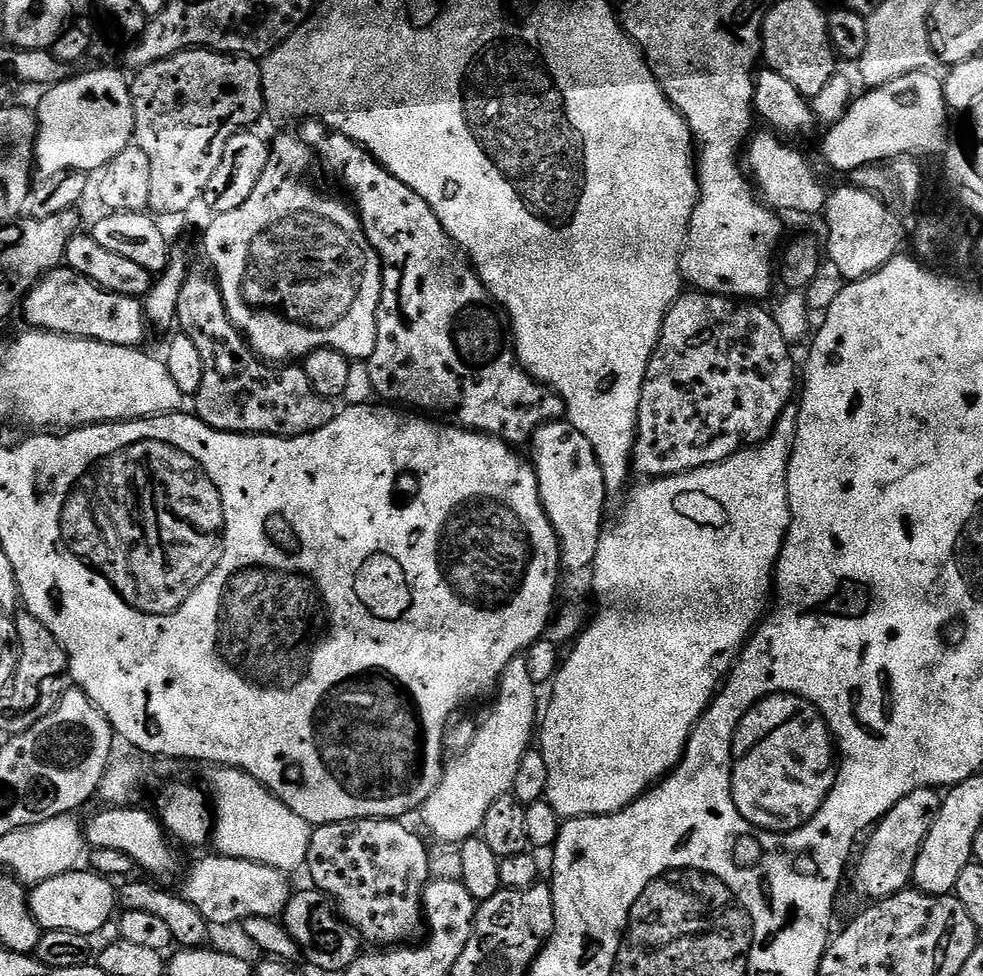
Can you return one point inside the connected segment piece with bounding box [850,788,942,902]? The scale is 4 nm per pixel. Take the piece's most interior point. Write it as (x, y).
(886, 866)

